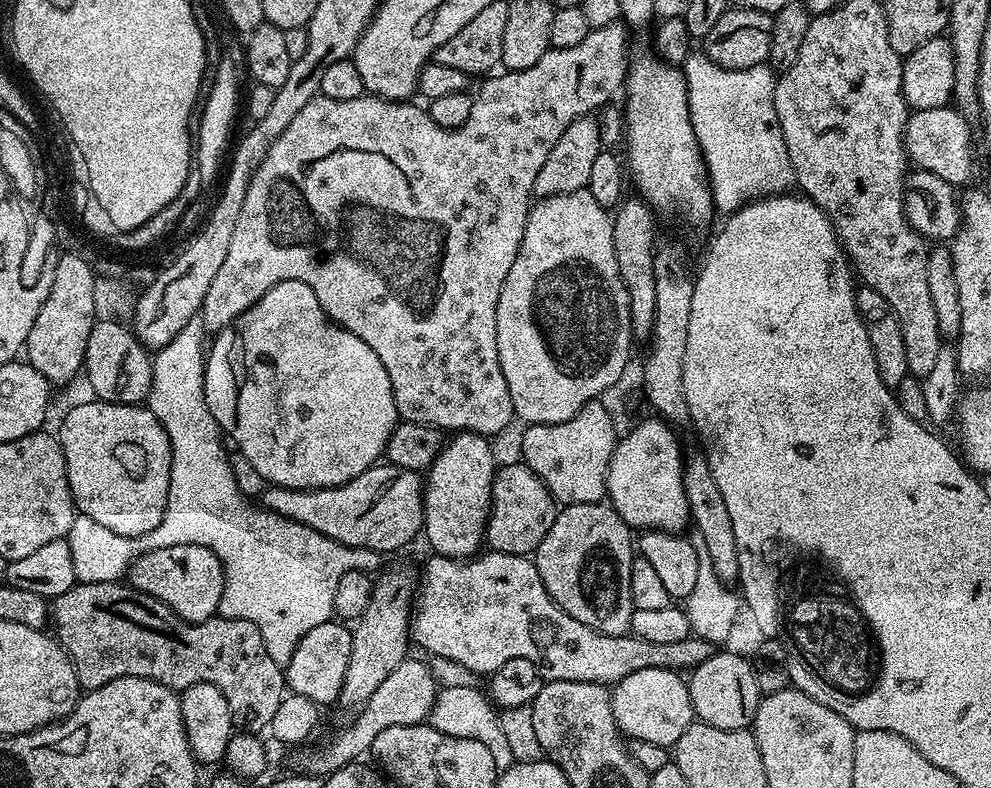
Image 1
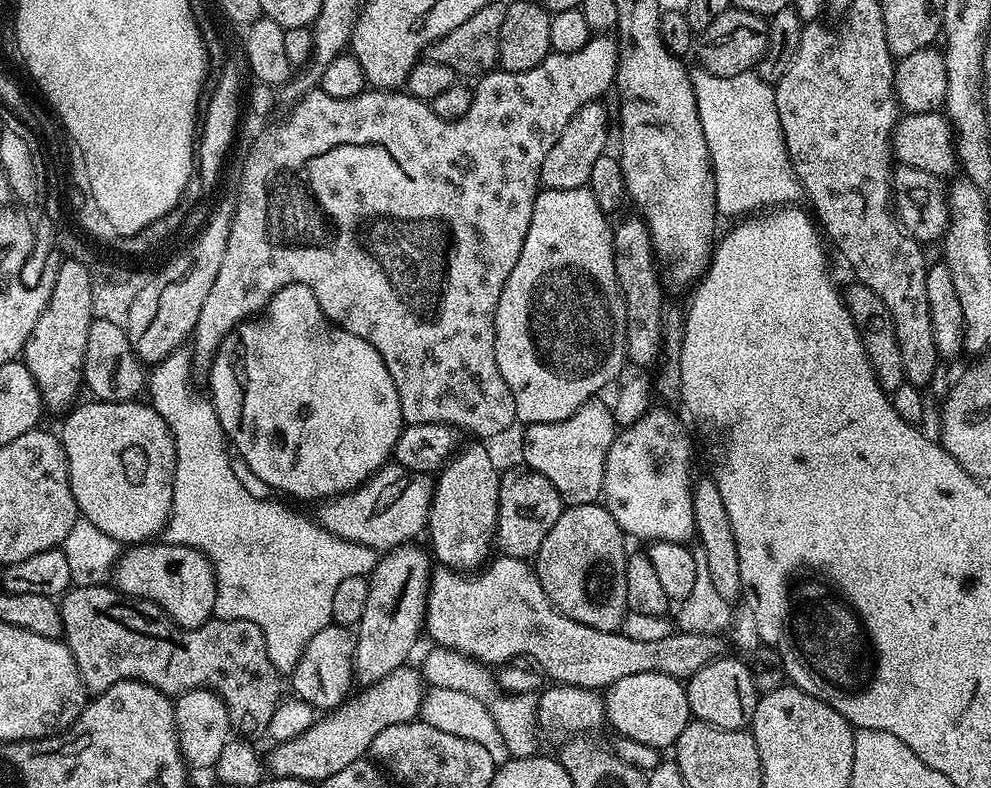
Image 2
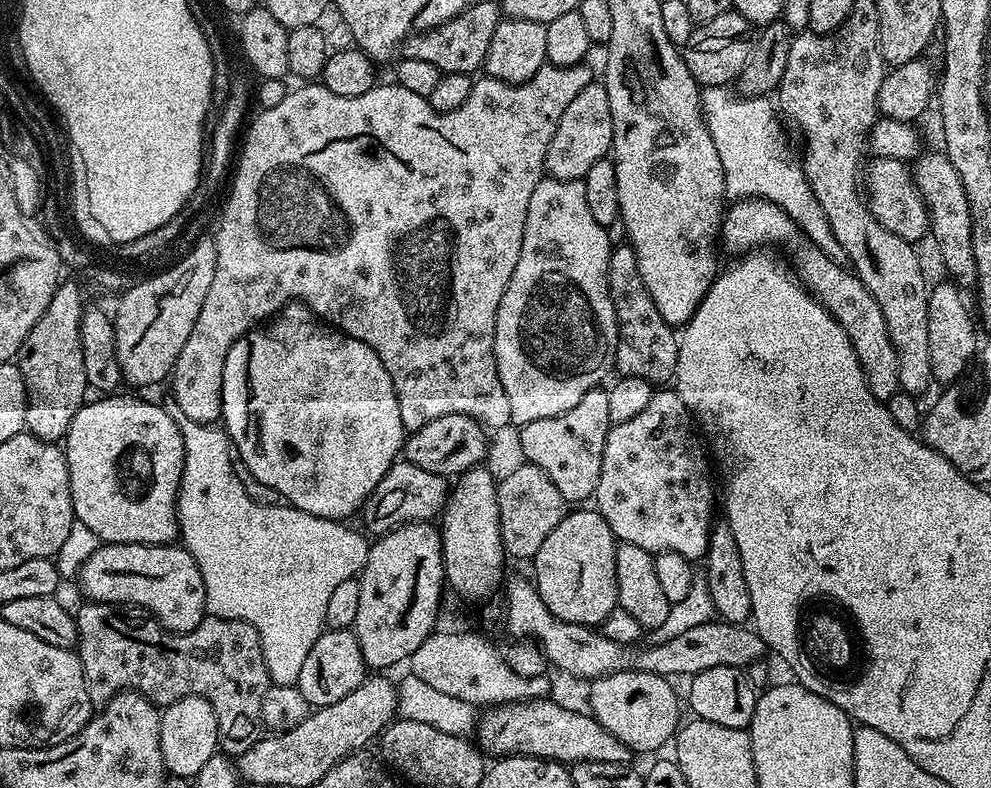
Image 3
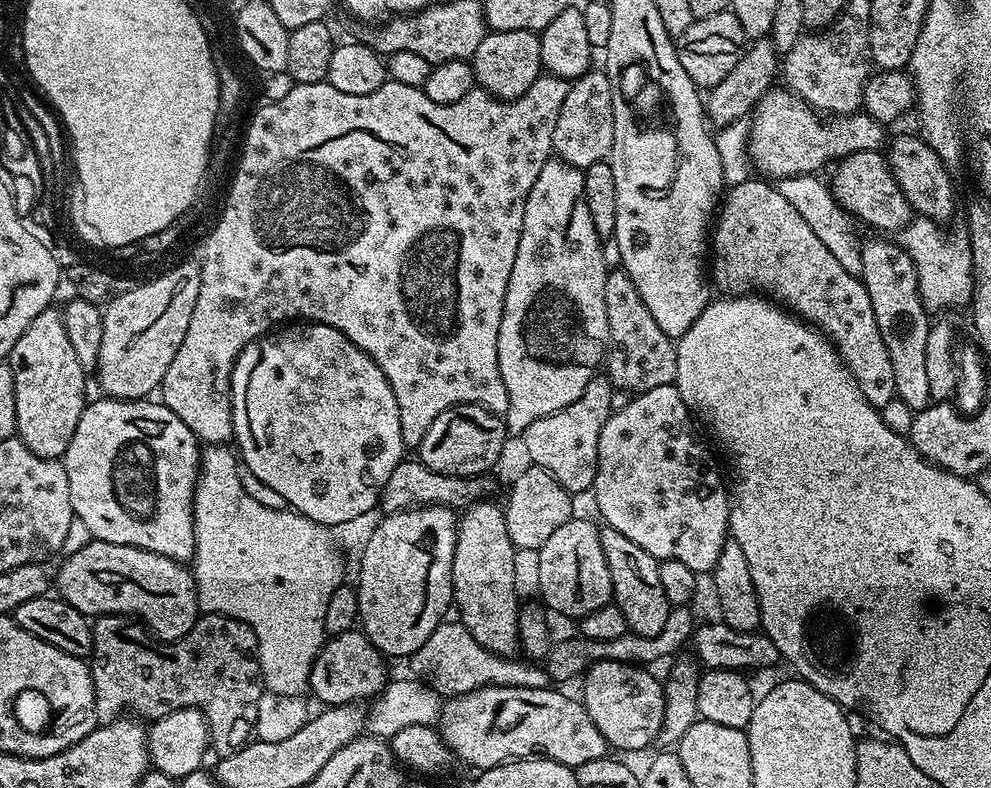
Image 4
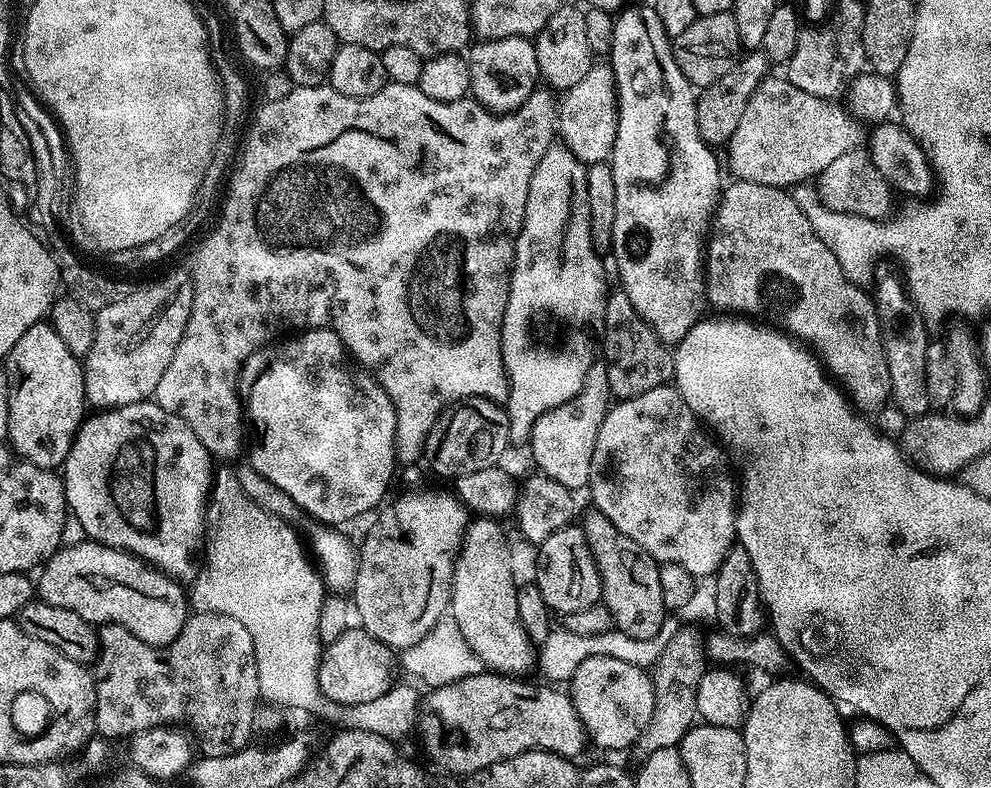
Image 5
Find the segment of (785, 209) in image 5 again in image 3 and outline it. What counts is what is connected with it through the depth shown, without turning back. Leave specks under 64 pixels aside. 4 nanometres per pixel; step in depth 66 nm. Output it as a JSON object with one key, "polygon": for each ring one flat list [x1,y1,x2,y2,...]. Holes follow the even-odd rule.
{"polygon":[[760,197,737,200,731,203,724,213,719,239,722,241,723,251,725,248,728,252,736,252,735,254,764,250,772,246,768,244,781,244,782,247,789,248,792,251,791,263,801,284,840,323,842,330,846,330,858,354,858,362,862,366,864,376,868,379,872,396,887,402,895,392,901,391,898,354,890,342,882,306,878,306,874,294,866,290,866,286,857,278,855,272,849,270,843,263,840,265,836,258,805,238,800,227,790,218,790,214,786,214,786,210]]}

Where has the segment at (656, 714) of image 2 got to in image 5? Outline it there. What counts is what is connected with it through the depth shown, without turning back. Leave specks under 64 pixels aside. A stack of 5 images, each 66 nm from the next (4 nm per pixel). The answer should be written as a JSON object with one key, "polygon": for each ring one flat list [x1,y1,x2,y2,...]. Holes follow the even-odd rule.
{"polygon":[[586,658,586,662,574,670,570,695,587,739,612,752,620,752,623,748,631,749,646,726,650,726,650,718,654,714,651,675,638,666,630,666,630,662,622,662,622,658]]}

